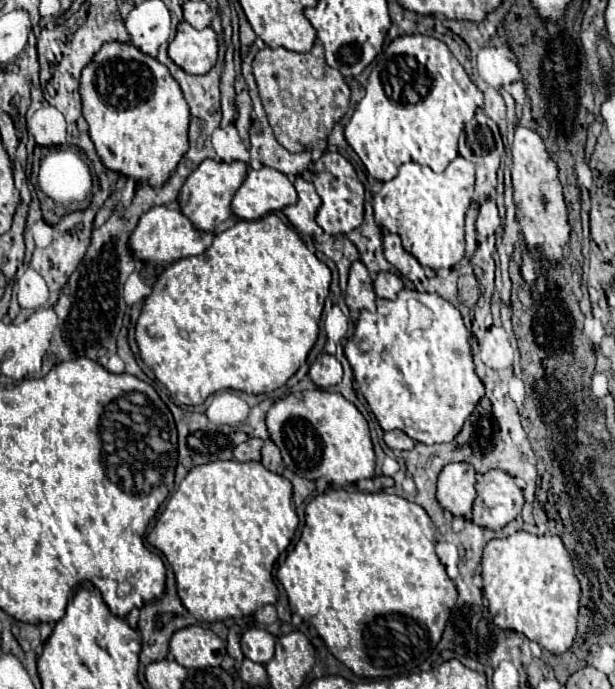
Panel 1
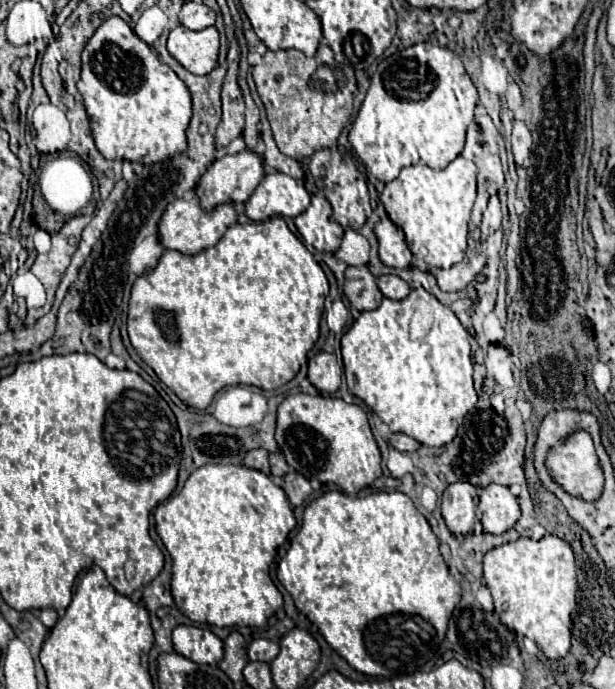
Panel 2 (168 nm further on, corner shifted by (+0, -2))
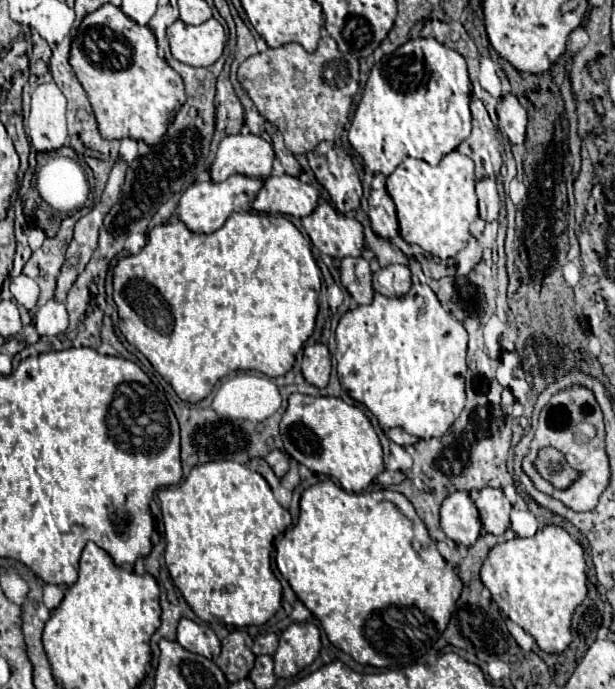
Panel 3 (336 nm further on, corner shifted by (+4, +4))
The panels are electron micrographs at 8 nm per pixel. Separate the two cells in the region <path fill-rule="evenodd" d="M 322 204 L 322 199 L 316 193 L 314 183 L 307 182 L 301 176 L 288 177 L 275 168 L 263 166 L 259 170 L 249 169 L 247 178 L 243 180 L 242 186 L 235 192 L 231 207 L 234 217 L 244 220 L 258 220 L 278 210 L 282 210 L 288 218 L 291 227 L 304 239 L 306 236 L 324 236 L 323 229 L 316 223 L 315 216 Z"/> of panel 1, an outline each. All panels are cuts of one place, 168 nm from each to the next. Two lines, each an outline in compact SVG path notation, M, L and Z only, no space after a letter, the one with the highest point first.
M263 166L259 170L249 169L247 178L235 192L231 207L237 220L252 221L297 202L293 178L275 168Z
M301 176L293 178L294 187L298 193L298 202L293 206L286 206L282 212L288 218L291 227L304 239L306 236L324 236L323 229L316 223L315 216L322 204L322 199L316 193L314 183L307 182Z

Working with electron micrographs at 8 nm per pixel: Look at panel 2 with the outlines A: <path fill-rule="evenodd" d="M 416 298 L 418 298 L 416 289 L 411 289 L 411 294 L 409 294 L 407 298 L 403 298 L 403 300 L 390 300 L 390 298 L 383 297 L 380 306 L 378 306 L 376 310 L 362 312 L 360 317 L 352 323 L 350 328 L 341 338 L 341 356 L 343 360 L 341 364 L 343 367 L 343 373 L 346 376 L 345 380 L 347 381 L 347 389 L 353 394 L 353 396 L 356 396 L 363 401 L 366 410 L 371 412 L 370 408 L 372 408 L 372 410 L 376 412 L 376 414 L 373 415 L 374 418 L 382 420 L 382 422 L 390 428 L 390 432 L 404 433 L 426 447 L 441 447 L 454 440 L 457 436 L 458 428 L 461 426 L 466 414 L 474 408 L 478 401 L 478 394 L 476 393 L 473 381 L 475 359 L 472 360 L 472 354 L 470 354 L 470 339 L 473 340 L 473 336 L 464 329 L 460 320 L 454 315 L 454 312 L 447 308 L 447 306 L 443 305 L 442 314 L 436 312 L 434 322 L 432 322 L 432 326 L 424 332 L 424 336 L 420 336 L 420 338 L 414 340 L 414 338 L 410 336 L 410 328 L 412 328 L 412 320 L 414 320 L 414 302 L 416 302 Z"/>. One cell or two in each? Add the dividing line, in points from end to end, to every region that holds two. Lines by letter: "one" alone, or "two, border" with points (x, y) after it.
A: one

